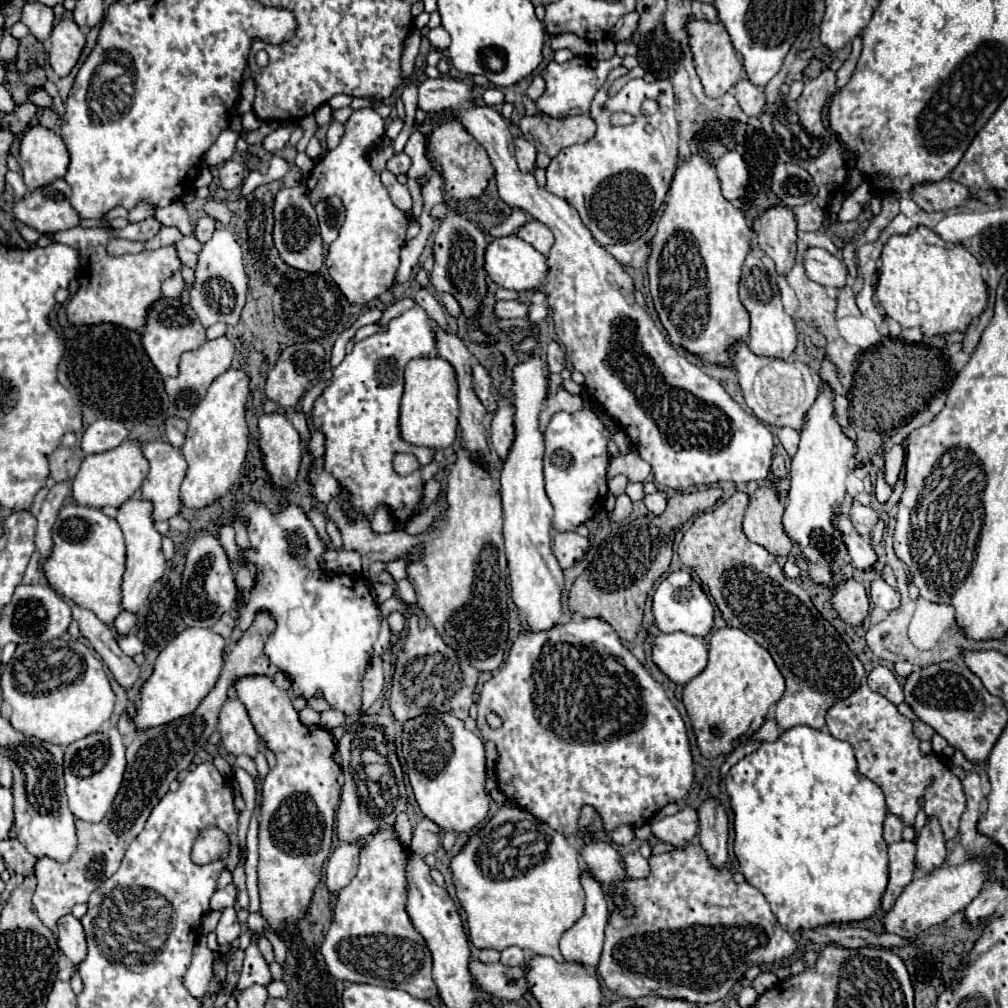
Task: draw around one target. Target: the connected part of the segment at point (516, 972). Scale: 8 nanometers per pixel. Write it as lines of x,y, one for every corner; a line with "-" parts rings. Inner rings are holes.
470,961
468,969
474,979
474,985
478,989
484,989
492,997
516,1001
528,991
524,965
520,965
518,969
510,969
504,967
502,963
484,965
480,961

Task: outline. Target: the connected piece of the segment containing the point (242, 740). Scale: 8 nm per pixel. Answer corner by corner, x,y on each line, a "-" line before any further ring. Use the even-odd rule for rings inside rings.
226,699
218,715
218,731
222,735
222,745
232,755
256,757
260,737
248,717
246,707
238,699

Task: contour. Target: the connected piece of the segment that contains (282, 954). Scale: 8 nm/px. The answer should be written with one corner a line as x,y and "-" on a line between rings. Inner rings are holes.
266,927
264,934
273,945
275,961
278,962
280,965
283,965
286,959
286,945
284,945
284,943
280,941
276,933
270,928

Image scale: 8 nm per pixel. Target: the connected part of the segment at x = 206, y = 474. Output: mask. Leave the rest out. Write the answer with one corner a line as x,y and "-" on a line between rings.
230,369
210,385
206,397
192,411
186,441
182,445
182,455
188,463
186,477
180,487
182,511
212,505
236,483
248,451
248,429
244,417
244,403
248,395
246,373

